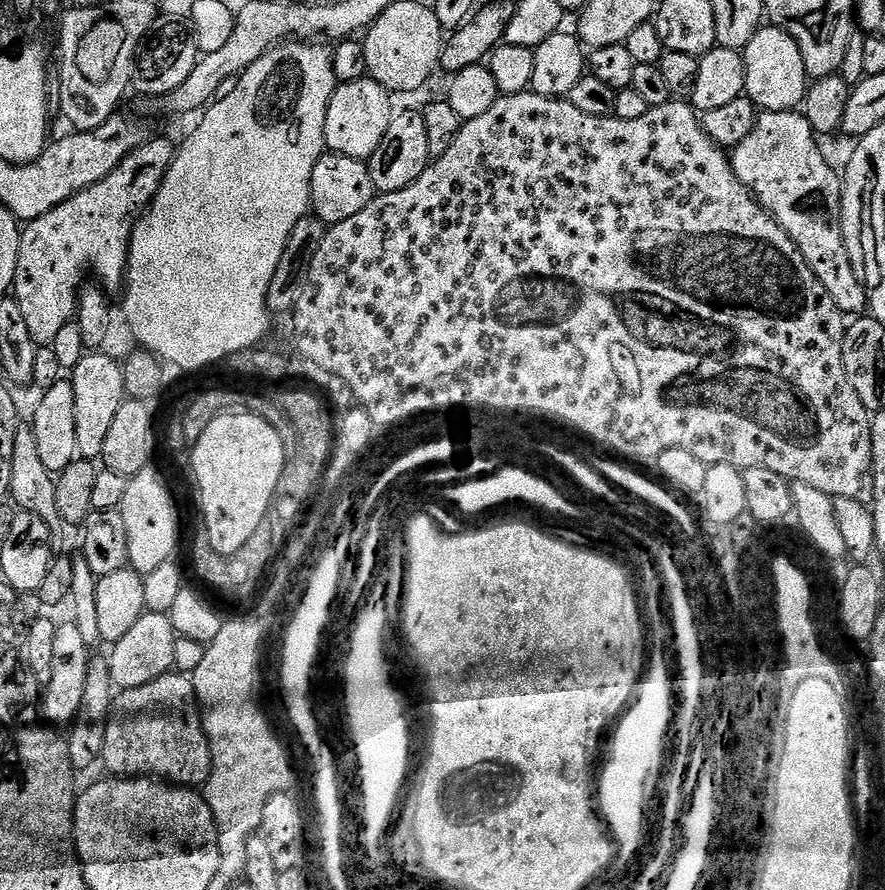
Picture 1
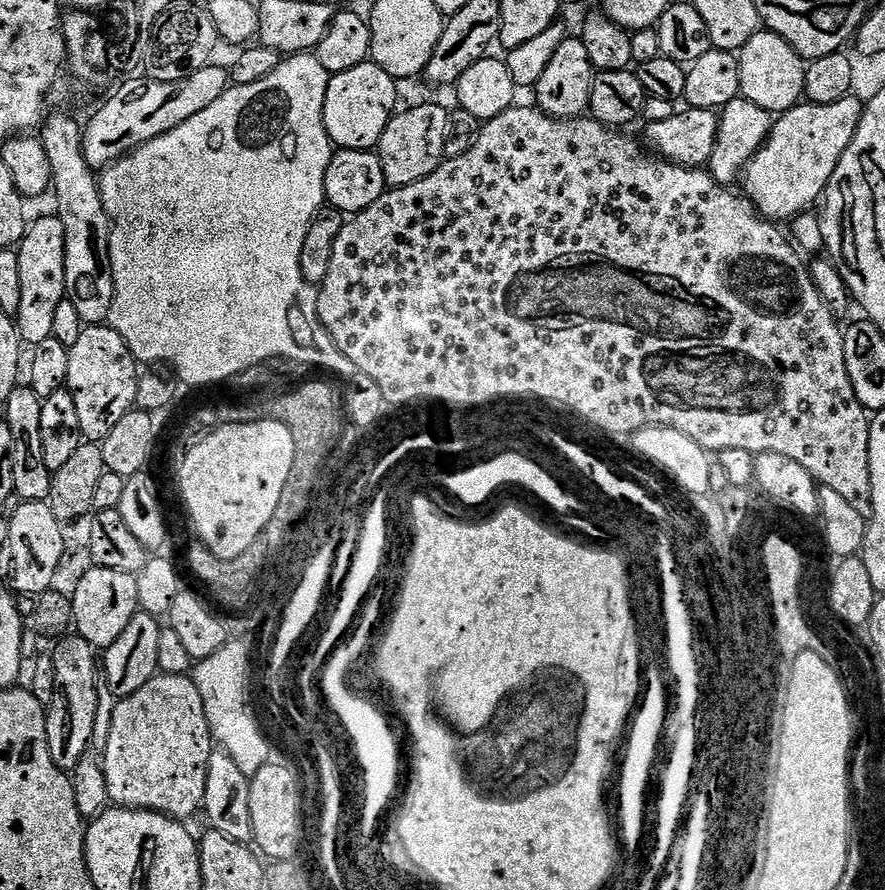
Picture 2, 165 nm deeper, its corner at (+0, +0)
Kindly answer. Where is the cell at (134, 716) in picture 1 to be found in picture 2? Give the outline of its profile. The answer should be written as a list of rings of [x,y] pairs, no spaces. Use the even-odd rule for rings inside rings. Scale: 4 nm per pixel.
[[[158,674],[142,690],[134,690],[134,694],[117,699],[114,710],[114,722],[110,722],[110,742],[106,742],[106,750],[102,754],[104,773],[106,774],[106,786],[108,787],[108,799],[113,805],[122,808],[143,808],[145,812],[161,812],[163,816],[173,818],[185,818],[201,811],[206,794],[206,766],[210,762],[210,754],[214,751],[212,731],[206,722],[206,710],[202,702],[202,694],[198,694],[198,686],[191,675],[166,676]]]

